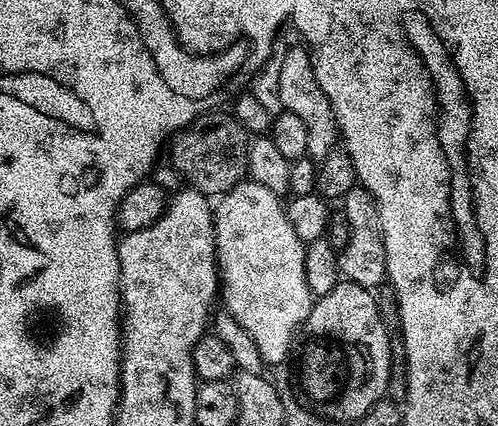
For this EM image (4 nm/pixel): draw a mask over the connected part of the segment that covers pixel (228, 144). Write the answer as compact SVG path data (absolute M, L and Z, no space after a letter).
M202 115L196 122L178 131L170 141L170 165L196 190L208 198L217 198L226 194L248 175L246 152L249 134L232 117Z

